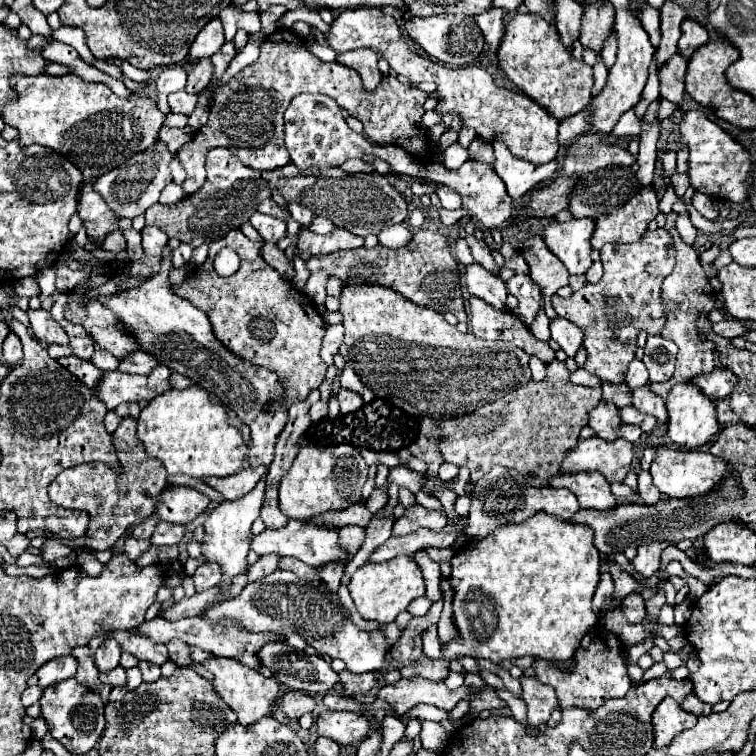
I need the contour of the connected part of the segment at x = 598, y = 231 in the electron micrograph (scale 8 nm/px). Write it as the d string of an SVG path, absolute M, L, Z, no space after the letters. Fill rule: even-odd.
M609 165L605 169L597 169L589 175L583 175L569 197L569 213L579 217L593 217L595 229L591 237L591 247L601 249L607 243L633 243L639 241L645 233L649 221L659 213L659 201L653 185L637 183L633 167Z

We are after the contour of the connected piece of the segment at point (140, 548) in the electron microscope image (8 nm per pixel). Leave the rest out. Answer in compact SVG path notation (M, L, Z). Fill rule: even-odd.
M130 536L124 544L124 552L131 560L136 560L150 546L152 546L150 539L136 539Z

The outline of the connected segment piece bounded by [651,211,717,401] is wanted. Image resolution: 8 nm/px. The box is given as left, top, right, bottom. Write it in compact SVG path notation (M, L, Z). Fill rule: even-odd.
M671 211L667 215L667 225L665 225L665 229L673 235L677 265L671 271L671 275L663 281L663 299L665 299L665 309L667 309L667 323L665 323L661 335L671 339L673 343L677 343L679 355L677 355L673 377L669 381L665 381L665 383L651 383L651 391L657 393L663 401L667 399L673 385L685 383L685 381L689 381L691 377L695 377L699 373L707 373L707 371L715 369L715 355L713 355L715 345L699 339L699 335L697 335L697 315L699 313L709 313L717 299L715 299L713 287L707 281L707 275L705 275L705 271L703 271L703 267L699 263L699 253L679 237L679 233L675 229L675 219L677 219L677 213Z

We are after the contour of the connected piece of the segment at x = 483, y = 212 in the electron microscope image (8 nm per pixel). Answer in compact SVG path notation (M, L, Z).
M467 161L463 163L459 169L451 171L441 163L423 163L421 171L417 171L417 177L429 179L429 181L437 181L437 183L445 183L447 187L455 189L461 199L463 199L463 207L467 207L473 213L473 221L477 221L481 227L493 231L501 225L505 225L511 219L511 211L513 211L513 199L509 199L509 193L505 191L505 183L501 181L501 177L493 171L491 165L481 163L481 161Z

